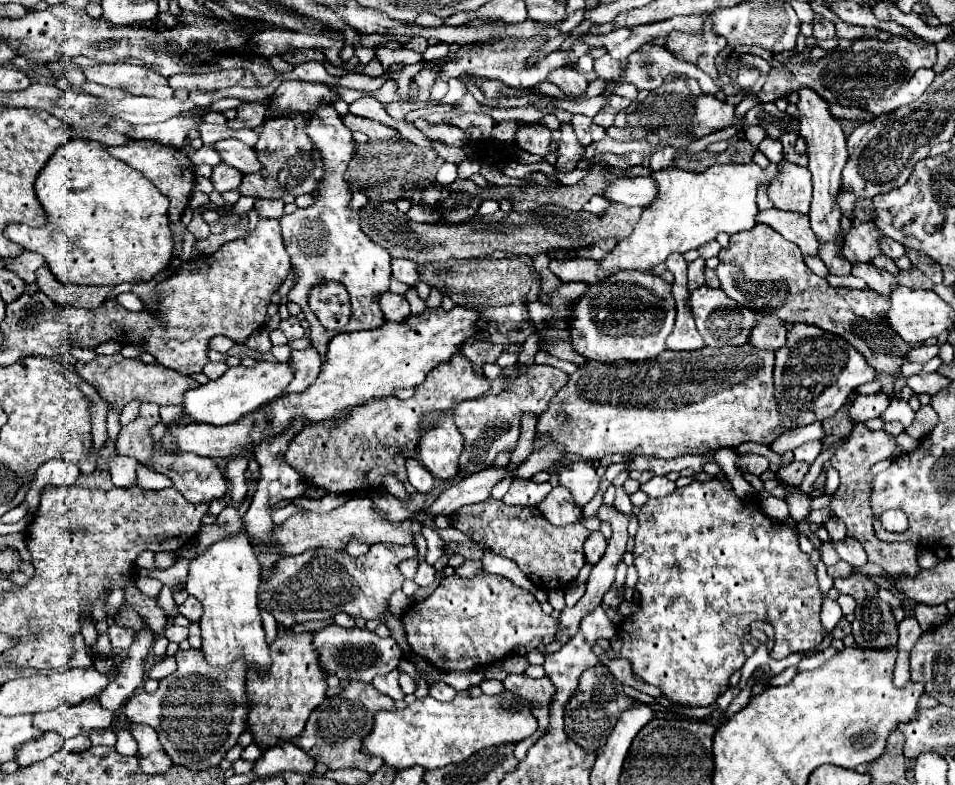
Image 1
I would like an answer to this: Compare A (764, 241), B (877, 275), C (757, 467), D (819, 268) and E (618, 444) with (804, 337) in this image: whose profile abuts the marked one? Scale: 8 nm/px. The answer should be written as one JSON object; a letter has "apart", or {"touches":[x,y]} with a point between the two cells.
{"A":{"touches":[842,338]},"B":"apart","C":"apart","D":"apart","E":{"touches":[775,392]}}

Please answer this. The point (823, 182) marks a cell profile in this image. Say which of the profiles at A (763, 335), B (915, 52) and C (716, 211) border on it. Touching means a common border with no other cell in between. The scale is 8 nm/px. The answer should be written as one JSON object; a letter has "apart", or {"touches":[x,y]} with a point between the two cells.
{"A":"apart","B":{"touches":[815,93]},"C":"apart"}

